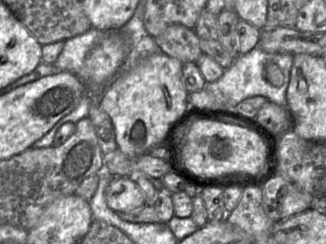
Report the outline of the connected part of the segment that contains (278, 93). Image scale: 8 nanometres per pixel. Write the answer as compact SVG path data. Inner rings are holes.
M256 46L248 53L238 54L233 64L224 69L222 76L215 82L207 83L204 88L213 93L226 109L234 109L241 101L254 96L262 96L269 102L287 107L286 91L289 85L293 56L290 53L268 53ZM269 64L276 64L283 73L283 84L279 87L272 85L266 78Z

